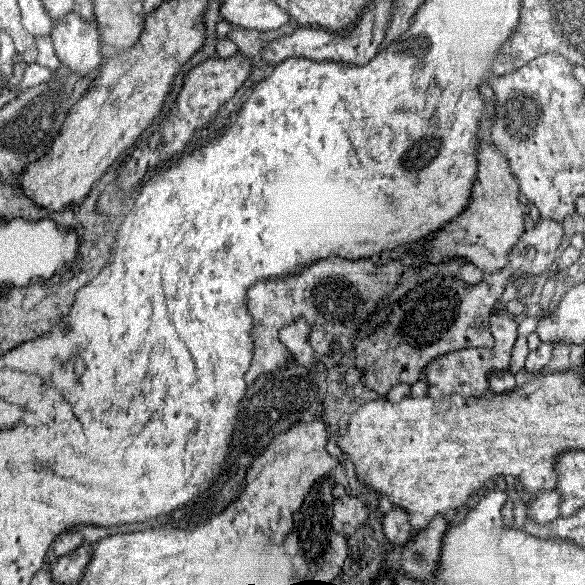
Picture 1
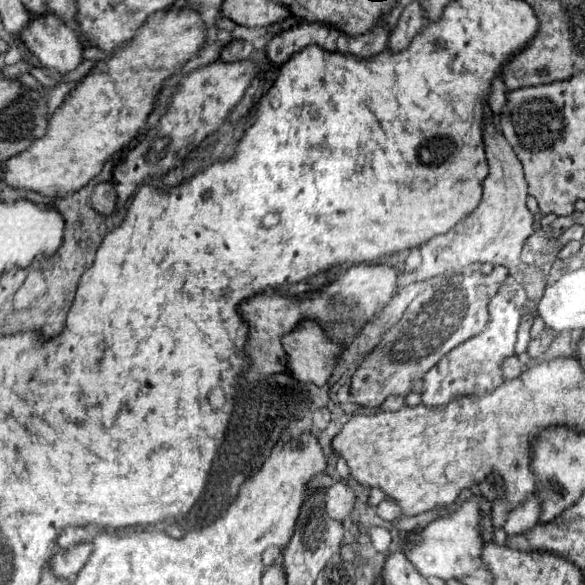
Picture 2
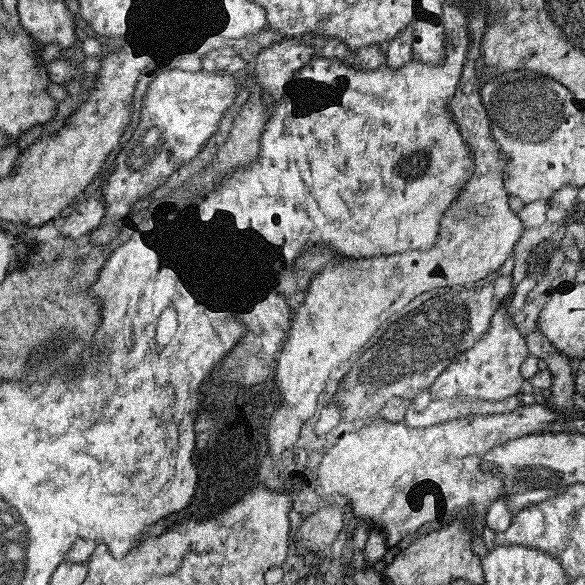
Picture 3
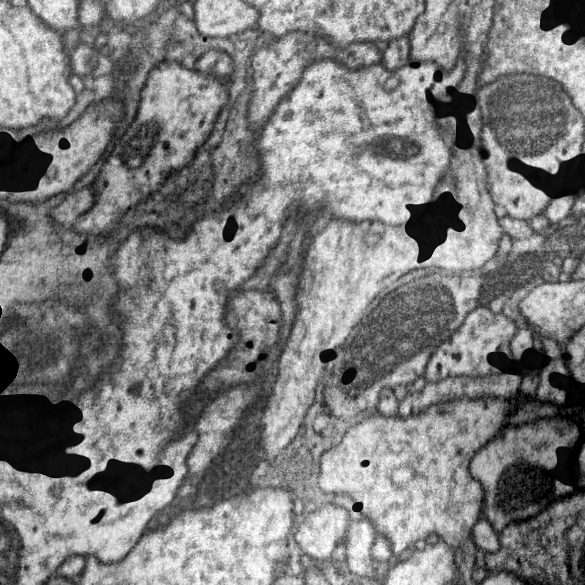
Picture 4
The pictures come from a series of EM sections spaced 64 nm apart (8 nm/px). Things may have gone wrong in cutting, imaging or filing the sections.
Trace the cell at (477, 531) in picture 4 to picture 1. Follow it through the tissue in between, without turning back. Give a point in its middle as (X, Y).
(547, 506)

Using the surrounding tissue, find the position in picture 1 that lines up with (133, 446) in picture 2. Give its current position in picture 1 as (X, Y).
(136, 447)

